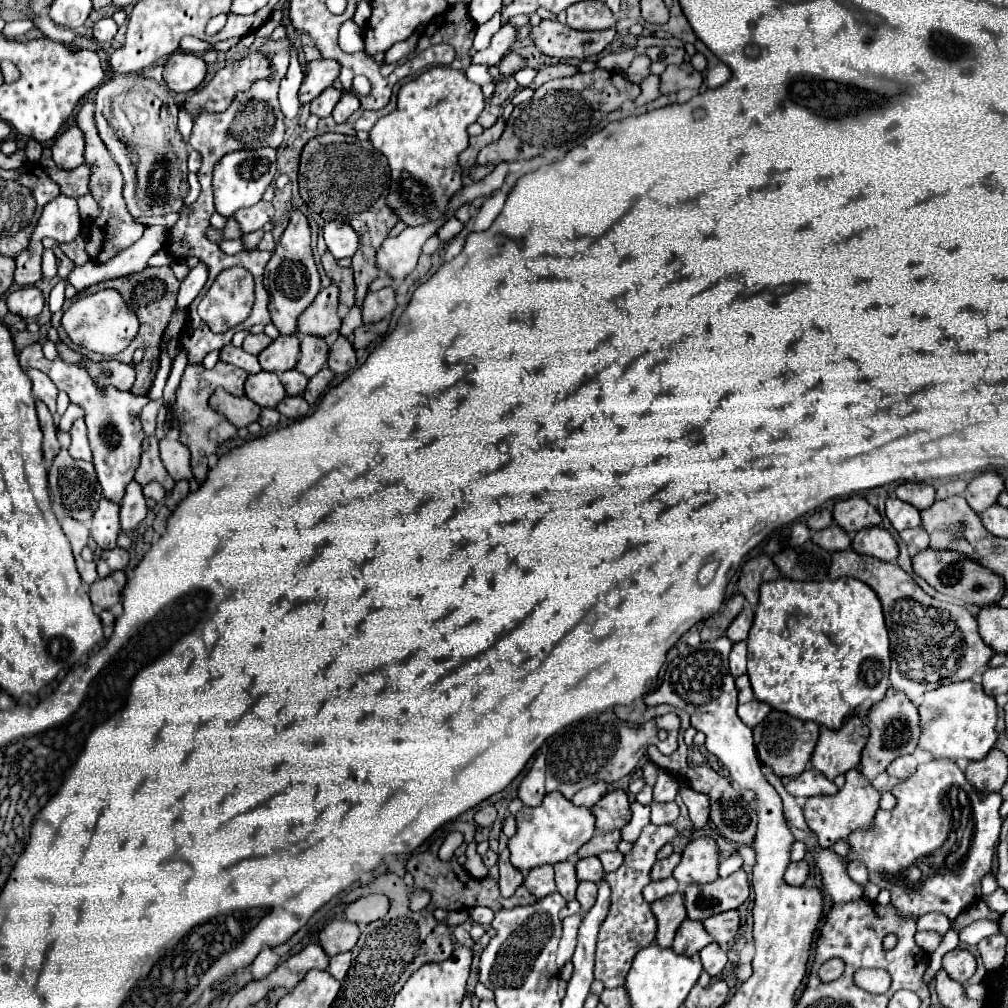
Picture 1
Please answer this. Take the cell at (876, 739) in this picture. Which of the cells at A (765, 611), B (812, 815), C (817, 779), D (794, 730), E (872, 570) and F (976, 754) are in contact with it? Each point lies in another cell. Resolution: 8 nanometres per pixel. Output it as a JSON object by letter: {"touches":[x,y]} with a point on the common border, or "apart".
{"A":{"touches":[877,702]},"B":{"touches":[863,775]},"C":"apart","D":"apart","E":{"touches":[903,692]},"F":{"touches":[920,726]}}

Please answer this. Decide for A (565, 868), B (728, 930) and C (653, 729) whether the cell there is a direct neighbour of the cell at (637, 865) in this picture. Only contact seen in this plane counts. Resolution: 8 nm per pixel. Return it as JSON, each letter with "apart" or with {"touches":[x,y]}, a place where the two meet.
{"A":"apart","B":"apart","C":"apart"}

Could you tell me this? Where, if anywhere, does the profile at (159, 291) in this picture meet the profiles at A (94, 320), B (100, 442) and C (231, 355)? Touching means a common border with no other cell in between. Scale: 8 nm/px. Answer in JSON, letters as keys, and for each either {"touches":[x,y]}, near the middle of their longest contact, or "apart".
{"A":{"touches":[128,309]},"B":{"touches":[136,394]},"C":"apart"}

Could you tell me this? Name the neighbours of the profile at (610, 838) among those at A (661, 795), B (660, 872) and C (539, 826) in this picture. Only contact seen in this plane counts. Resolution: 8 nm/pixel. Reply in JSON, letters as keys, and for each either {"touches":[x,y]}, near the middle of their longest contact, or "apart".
{"A":"apart","B":"apart","C":{"touches":[584,844]}}

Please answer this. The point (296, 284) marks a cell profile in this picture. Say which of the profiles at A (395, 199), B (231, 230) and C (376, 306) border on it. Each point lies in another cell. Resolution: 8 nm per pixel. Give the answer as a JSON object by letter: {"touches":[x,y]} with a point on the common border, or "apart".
{"A":"apart","B":"apart","C":"apart"}

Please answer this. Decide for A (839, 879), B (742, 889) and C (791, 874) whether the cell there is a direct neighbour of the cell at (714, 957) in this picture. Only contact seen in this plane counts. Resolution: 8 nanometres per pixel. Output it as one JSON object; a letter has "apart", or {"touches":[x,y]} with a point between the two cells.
{"A":"apart","B":"apart","C":"apart"}

